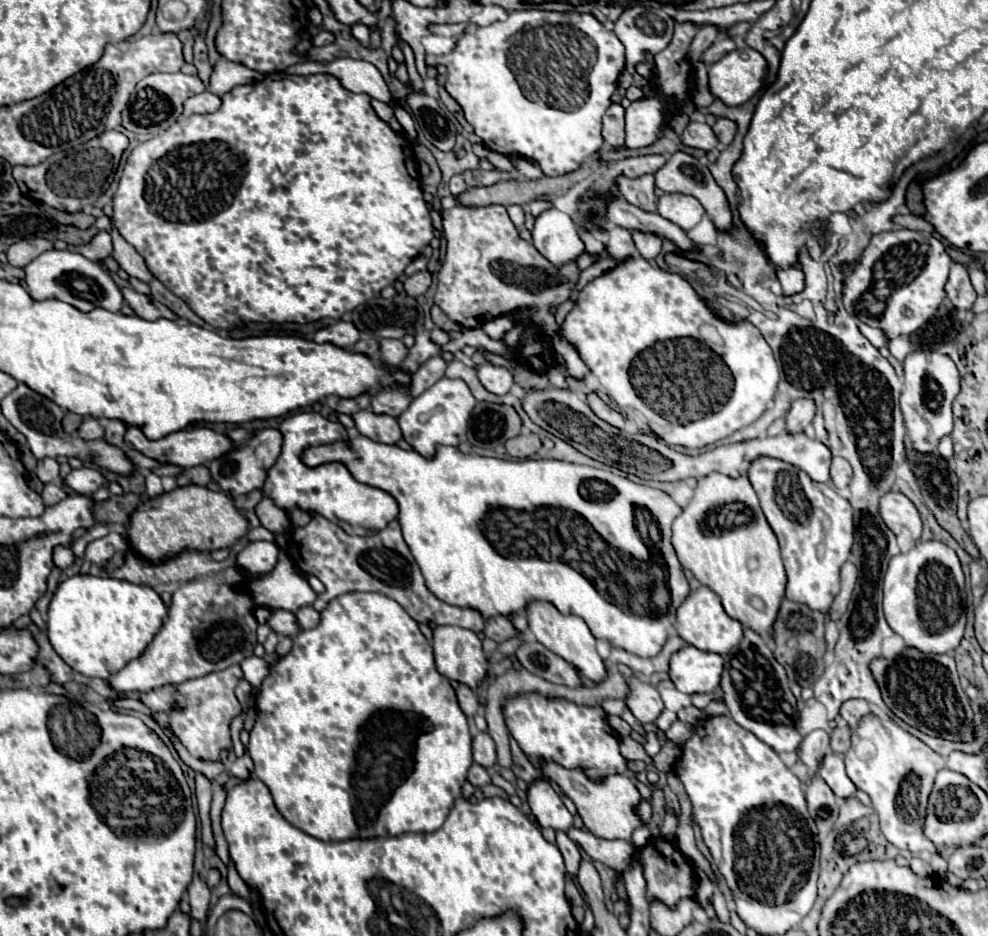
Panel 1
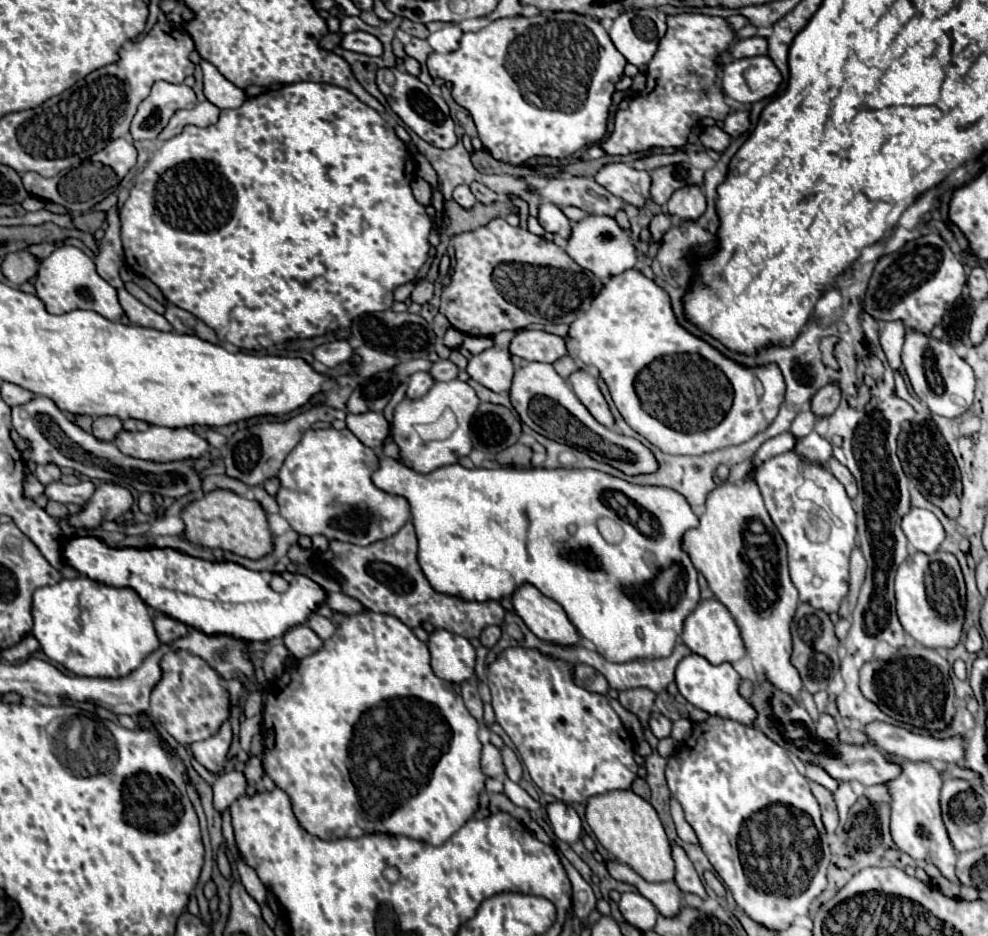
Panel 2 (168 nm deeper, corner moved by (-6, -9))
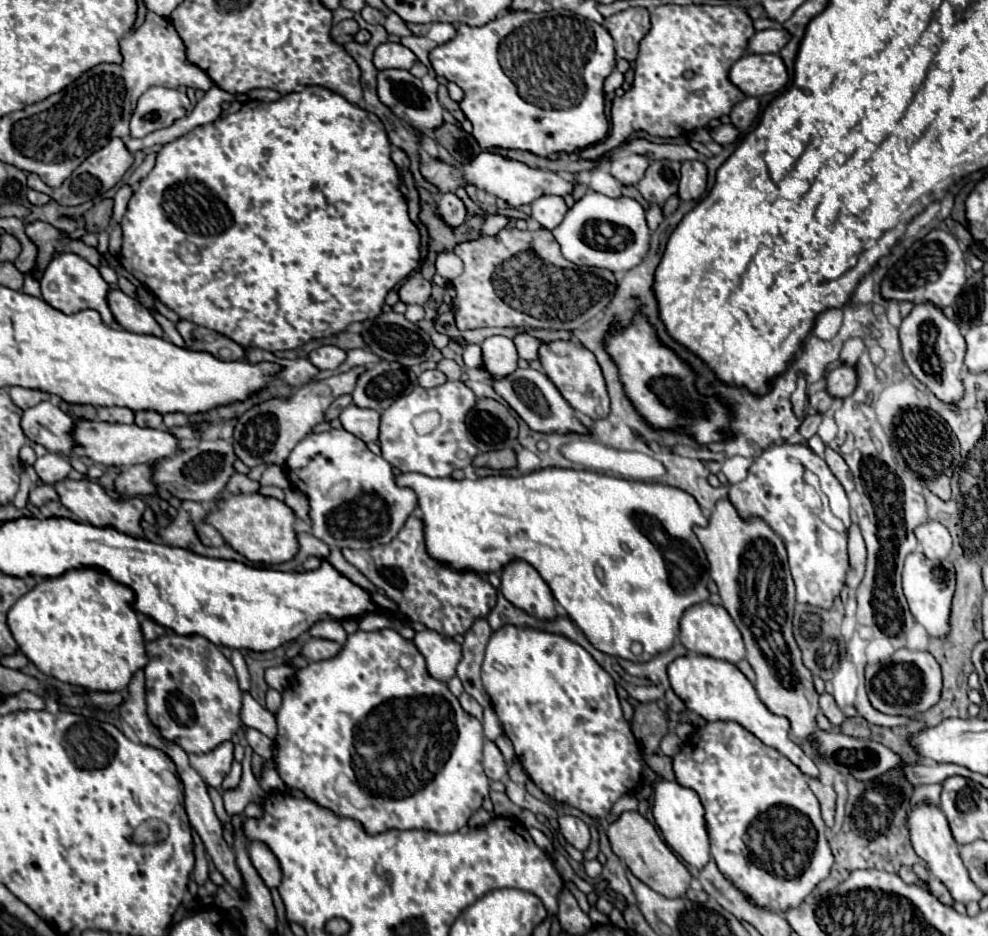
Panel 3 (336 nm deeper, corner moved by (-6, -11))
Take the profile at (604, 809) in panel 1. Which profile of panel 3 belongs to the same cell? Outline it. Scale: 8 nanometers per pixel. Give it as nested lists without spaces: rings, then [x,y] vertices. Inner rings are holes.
[[[623,812],[615,822],[609,822],[607,826],[607,838],[611,844],[611,850],[615,856],[623,858],[627,868],[647,886],[651,886],[655,892],[667,896],[667,898],[679,898],[685,896],[691,874],[687,866],[673,854],[673,850],[663,842],[655,826],[641,816],[639,812]]]

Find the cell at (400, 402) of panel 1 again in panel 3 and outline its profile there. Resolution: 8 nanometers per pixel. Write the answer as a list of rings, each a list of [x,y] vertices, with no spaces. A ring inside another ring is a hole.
[[[425,370],[425,372],[417,378],[417,382],[419,382],[423,388],[435,388],[435,386],[447,382],[447,378],[445,378],[439,370]]]

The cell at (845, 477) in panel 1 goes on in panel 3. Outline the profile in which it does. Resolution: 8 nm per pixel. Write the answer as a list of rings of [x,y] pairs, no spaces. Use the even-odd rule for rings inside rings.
[[[827,448],[825,450],[825,462],[827,462],[827,466],[831,468],[831,472],[835,474],[835,478],[841,482],[841,486],[845,488],[845,492],[847,494],[851,494],[853,490],[855,490],[855,486],[853,486],[853,476],[851,476],[851,470],[849,470],[849,466],[845,464],[845,460],[837,454],[837,452],[833,452],[831,448]]]

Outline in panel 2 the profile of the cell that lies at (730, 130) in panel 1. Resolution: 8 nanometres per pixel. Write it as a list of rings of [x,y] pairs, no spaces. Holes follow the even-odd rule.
[[[735,110],[735,112],[731,112],[731,114],[725,118],[723,130],[725,130],[731,138],[741,136],[743,132],[747,132],[747,128],[749,128],[749,112]]]

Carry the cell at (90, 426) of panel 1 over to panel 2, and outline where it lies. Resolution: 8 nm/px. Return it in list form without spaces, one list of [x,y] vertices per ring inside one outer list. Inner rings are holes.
[[[99,416],[93,422],[93,436],[99,440],[111,442],[119,430],[123,430],[123,422],[117,416]]]

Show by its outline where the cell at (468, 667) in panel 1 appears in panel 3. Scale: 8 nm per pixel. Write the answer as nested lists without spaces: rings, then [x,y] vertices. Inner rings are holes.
[[[419,630],[413,638],[415,646],[427,660],[427,670],[433,678],[441,682],[449,682],[455,676],[455,668],[459,664],[461,644],[457,644],[453,638],[443,636],[435,630]]]

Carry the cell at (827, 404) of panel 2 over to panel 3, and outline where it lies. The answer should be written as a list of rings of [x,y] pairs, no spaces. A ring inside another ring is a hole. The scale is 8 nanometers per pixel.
[[[841,364],[839,368],[835,368],[829,376],[827,376],[827,394],[831,398],[847,398],[853,394],[857,386],[857,374],[855,368]]]

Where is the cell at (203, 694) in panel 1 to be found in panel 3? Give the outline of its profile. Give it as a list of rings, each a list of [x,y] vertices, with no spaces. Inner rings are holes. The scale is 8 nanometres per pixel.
[[[227,740],[223,744],[219,744],[215,750],[207,752],[207,754],[191,754],[189,756],[191,766],[199,772],[199,776],[213,788],[221,788],[223,778],[229,774],[231,770],[231,762],[233,762],[233,742]]]

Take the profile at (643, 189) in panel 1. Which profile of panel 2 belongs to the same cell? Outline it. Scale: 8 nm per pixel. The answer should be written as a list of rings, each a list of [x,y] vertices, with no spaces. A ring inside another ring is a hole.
[[[605,164],[595,174],[595,182],[633,206],[643,206],[649,198],[651,176],[629,164]]]

